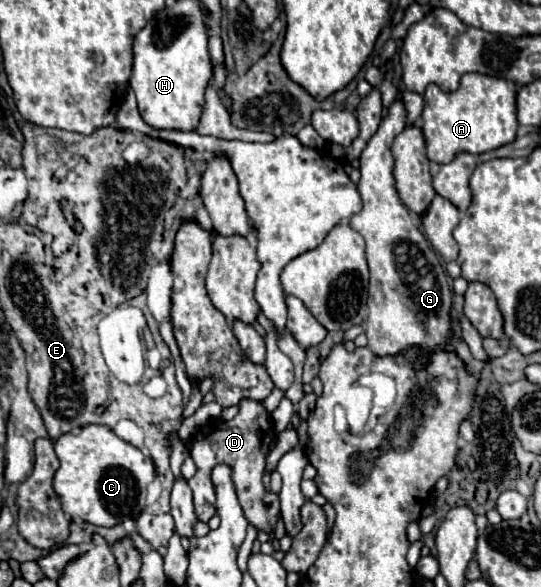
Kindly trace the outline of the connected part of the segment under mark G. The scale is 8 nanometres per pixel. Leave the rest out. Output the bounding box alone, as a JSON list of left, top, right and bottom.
[349,94,453,370]

